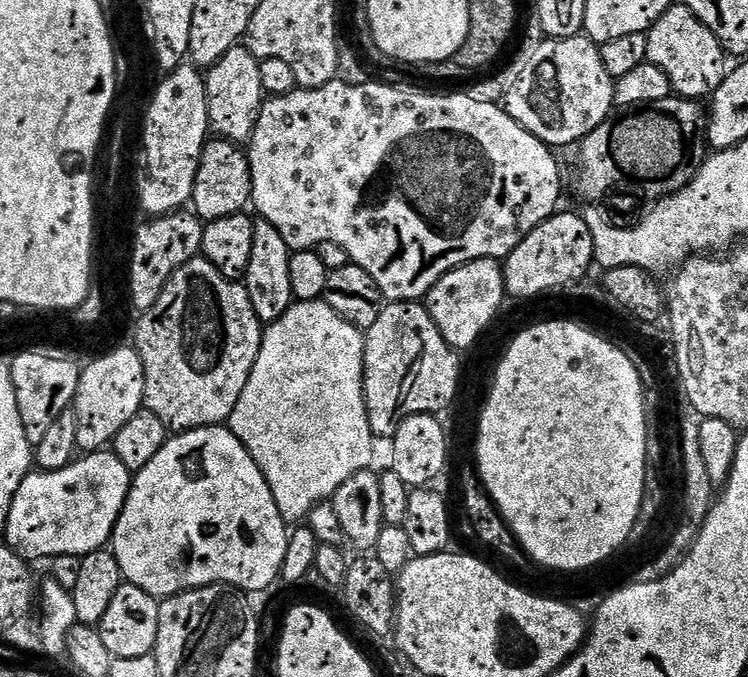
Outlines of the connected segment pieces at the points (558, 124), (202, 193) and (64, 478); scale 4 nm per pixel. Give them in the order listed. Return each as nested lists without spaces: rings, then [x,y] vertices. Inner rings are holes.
[[[587,35],[541,41],[530,55],[530,67],[510,90],[506,110],[546,145],[579,145],[595,128],[609,123],[616,104],[616,80],[602,66],[600,49]]]
[[[223,138],[209,139],[204,145],[198,162],[191,207],[201,221],[217,220],[227,216],[239,216],[249,207],[252,198],[252,175],[247,151],[239,143]]]
[[[111,450],[89,453],[61,471],[33,470],[15,492],[8,515],[5,545],[29,562],[42,556],[73,556],[103,549],[128,500],[132,473]]]

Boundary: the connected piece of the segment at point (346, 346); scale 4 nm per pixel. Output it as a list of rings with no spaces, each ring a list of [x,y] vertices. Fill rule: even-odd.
[[[323,299],[301,300],[293,303],[292,308],[278,318],[278,322],[267,325],[264,330],[264,341],[258,354],[258,362],[254,362],[254,370],[250,374],[250,382],[246,382],[246,390],[242,390],[242,398],[238,398],[238,406],[234,406],[234,414],[230,421],[230,427],[246,445],[248,453],[254,458],[254,462],[262,470],[270,490],[274,494],[274,500],[278,502],[280,513],[285,521],[303,521],[309,512],[317,505],[323,505],[329,498],[335,496],[342,482],[350,479],[355,472],[363,472],[369,467],[372,460],[372,440],[374,433],[368,421],[368,406],[364,393],[364,345],[366,336],[361,329],[355,328],[350,322],[342,319]]]

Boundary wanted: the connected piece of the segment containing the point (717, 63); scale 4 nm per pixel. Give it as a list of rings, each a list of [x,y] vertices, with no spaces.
[[[674,4],[647,32],[647,63],[657,65],[670,78],[673,91],[686,100],[711,97],[728,73],[724,51],[718,38],[693,14],[686,4]]]

